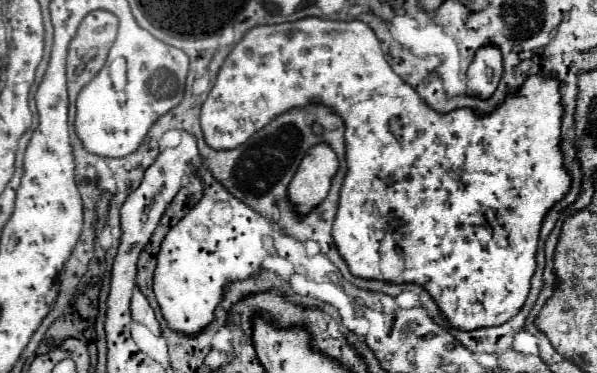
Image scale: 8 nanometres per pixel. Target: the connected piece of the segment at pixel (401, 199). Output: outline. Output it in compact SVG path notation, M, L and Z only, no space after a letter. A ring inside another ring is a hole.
M303 18L303 20L297 20L297 22L287 22L287 24L277 24L277 26L255 26L243 36L243 40L225 58L225 62L223 62L219 74L217 74L215 86L211 88L207 100L201 106L200 125L203 136L205 136L205 142L213 150L231 150L231 148L237 148L237 146L245 144L255 134L255 130L265 128L271 120L275 120L277 116L285 114L287 110L303 108L303 106L315 104L315 102L331 108L345 122L345 160L347 160L347 174L343 178L341 196L339 196L339 208L337 208L337 216L335 216L335 222L333 222L331 236L333 236L335 248L339 250L341 258L347 262L351 274L357 276L357 278L365 278L365 280L383 280L383 276L379 274L379 252L377 252L377 248L379 248L379 240L383 238L385 214L395 210L395 214L403 218L403 226L399 226L395 230L395 242L405 252L405 270L395 280L395 284L413 282L413 284L423 286L429 292L429 296L435 300L435 304L439 306L441 316L447 318L451 328L477 330L477 328L487 328L487 326L499 326L499 324L511 320L521 310L521 306L525 304L527 294L529 294L529 280L531 280L535 268L537 268L535 266L535 250L537 250L539 228L541 228L541 222L545 218L545 212L569 192L571 178L563 168L563 156L561 156L561 150L559 150L559 144L561 144L561 114L563 114L559 88L561 88L561 82L557 78L529 76L525 80L525 84L521 86L521 90L515 96L507 96L507 100L495 112L491 112L489 116L481 118L469 108L459 108L459 110L453 110L449 114L437 114L435 110L431 110L417 96L417 92L409 84L405 84L391 70L391 66L383 58L383 50L379 46L379 40L377 40L375 32L367 24L363 24L359 20L335 22L335 20L323 20L323 18ZM387 116L397 116L399 118L399 124L403 128L403 140L401 142L397 142L397 138L389 132ZM385 176L393 176L395 184L387 186L383 182Z

